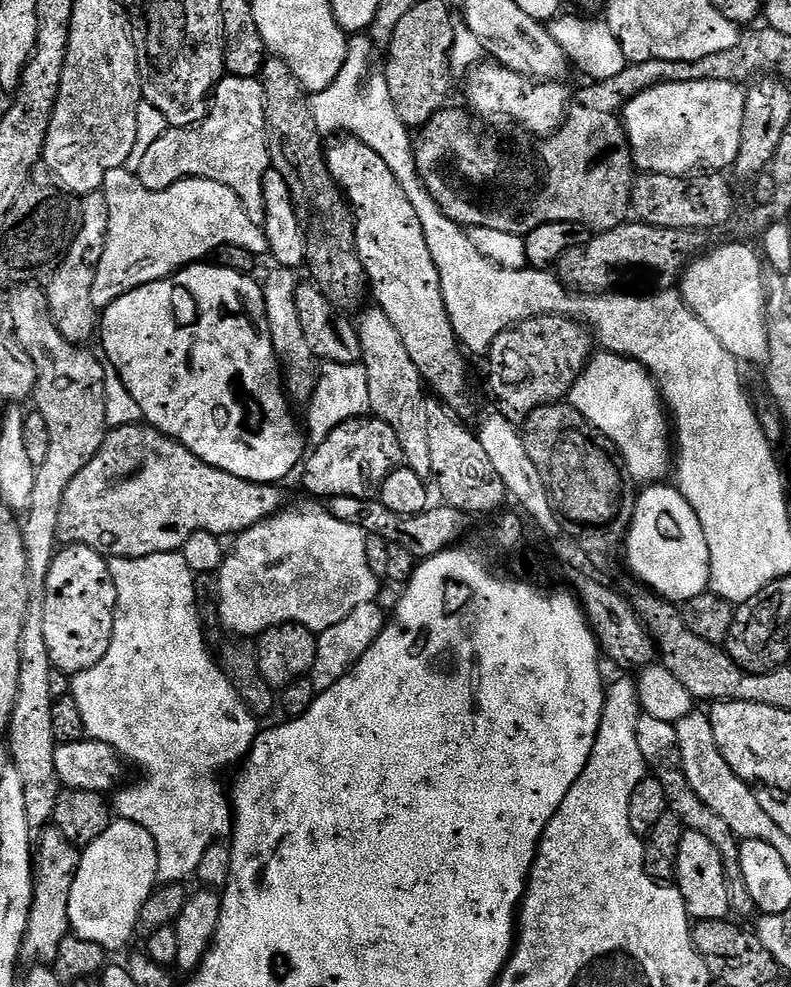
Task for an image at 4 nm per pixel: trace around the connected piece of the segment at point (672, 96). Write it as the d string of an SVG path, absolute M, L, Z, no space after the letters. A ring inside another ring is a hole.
M721 80L670 82L647 88L624 106L622 119L628 147L632 150L635 167L641 173L657 172L667 176L716 174L735 165L742 146L742 118L746 110L746 92L741 85Z

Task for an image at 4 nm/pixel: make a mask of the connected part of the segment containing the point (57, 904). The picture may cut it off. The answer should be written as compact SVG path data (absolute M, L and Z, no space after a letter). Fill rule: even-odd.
M49 826L39 833L38 843L34 848L34 867L36 869L36 889L34 902L30 910L30 922L24 935L24 944L20 947L20 955L25 961L51 962L56 959L58 946L70 934L68 915L70 914L70 889L74 886L74 878L78 874L81 849L71 844L54 826Z

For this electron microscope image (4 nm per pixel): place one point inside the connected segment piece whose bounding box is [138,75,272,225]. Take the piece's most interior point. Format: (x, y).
(230, 146)

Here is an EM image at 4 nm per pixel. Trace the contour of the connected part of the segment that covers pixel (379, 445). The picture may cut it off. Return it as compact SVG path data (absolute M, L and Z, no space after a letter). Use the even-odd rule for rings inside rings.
M365 414L357 416L354 420L348 420L342 426L335 428L322 443L315 445L307 453L302 464L304 488L310 495L324 496L323 498L349 496L350 498L370 500L379 493L382 482L386 482L386 478L390 478L392 471L403 464L402 442L398 442L398 434L394 434L394 426Z

